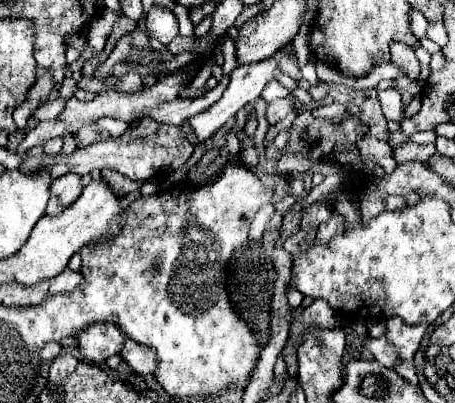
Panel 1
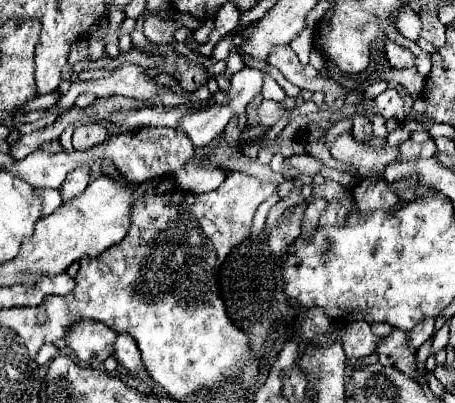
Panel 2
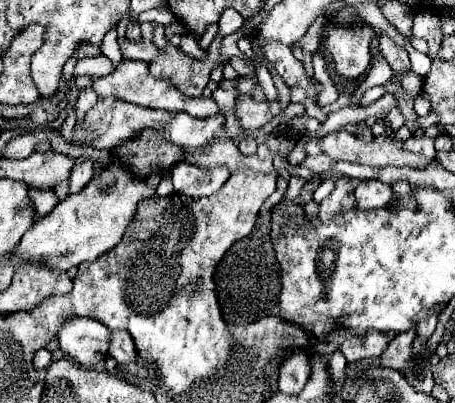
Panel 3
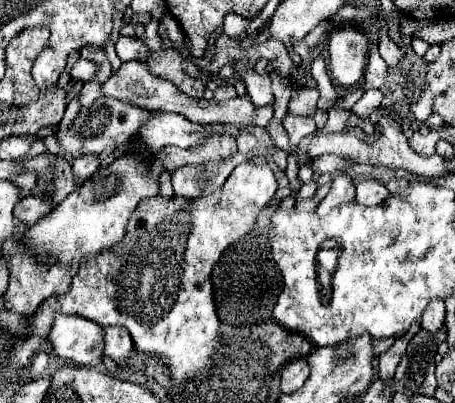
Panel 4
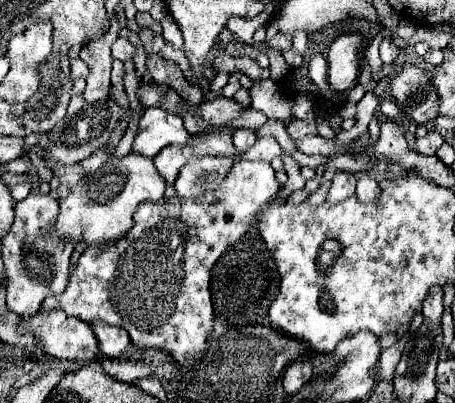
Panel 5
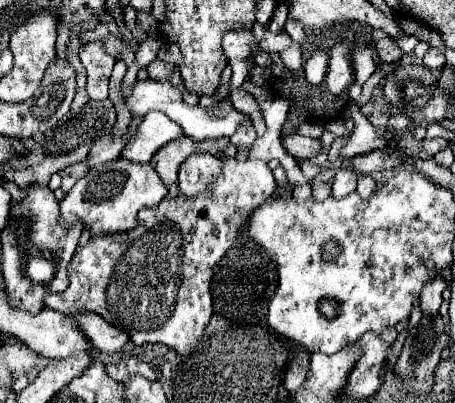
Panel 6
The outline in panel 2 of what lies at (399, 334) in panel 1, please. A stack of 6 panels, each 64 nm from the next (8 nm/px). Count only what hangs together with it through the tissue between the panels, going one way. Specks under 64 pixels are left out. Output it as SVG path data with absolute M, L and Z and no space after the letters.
M424 320L424 322L416 324L416 328L412 328L408 334L410 334L410 350L416 352L420 348L420 344L424 344L428 338L432 338L434 320Z

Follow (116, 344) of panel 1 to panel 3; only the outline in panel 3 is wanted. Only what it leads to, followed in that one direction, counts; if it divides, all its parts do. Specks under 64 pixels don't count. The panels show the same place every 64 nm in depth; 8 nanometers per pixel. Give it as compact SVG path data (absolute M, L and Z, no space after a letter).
M92 318L62 320L58 330L60 350L80 366L92 368L106 358L110 330Z

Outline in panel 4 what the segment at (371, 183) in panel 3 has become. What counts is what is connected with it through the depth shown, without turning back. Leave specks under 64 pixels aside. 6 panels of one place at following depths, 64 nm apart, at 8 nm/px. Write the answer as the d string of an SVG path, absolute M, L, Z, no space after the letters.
M362 178L356 186L356 202L364 206L376 206L384 202L386 196L388 196L386 186L374 178Z

